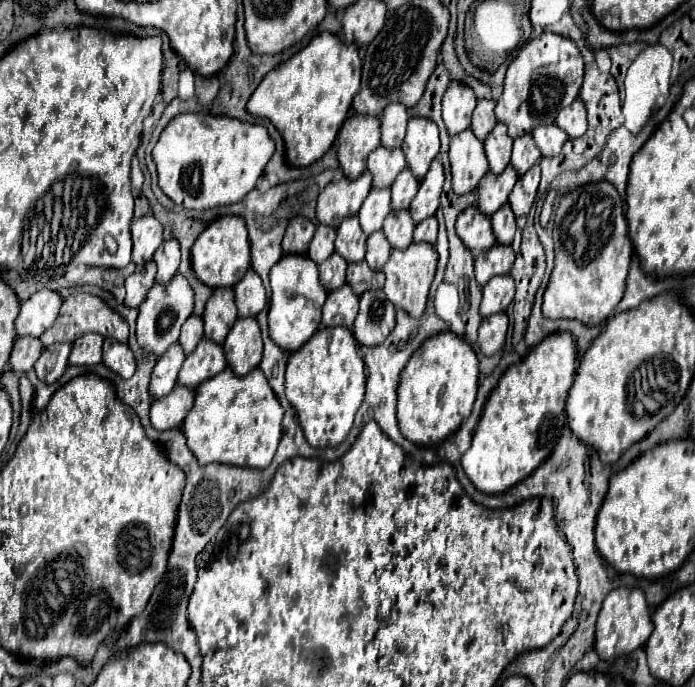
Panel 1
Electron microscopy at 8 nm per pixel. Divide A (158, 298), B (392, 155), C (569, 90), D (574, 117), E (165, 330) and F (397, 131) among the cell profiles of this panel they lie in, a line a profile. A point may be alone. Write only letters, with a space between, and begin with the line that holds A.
A E
B
C
D
F

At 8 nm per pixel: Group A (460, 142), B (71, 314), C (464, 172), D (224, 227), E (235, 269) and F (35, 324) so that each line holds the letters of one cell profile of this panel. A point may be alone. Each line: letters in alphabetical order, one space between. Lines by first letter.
A C
B
D E
F

